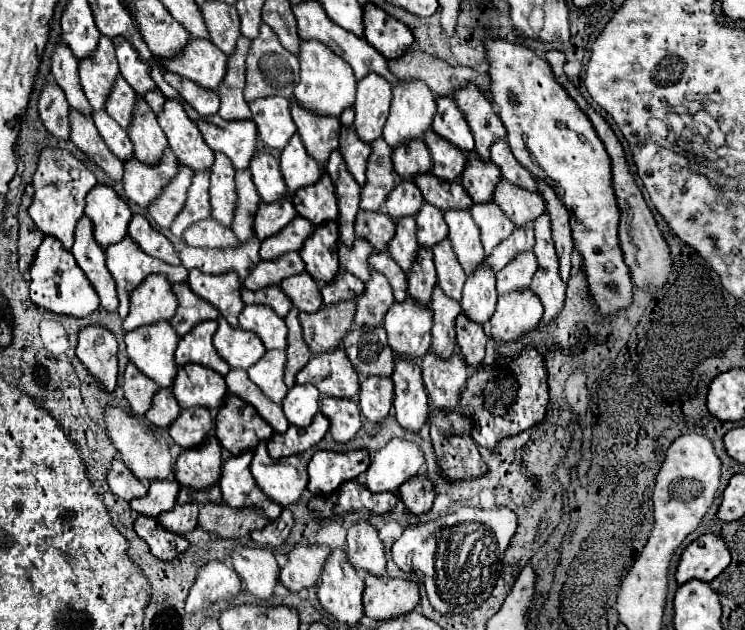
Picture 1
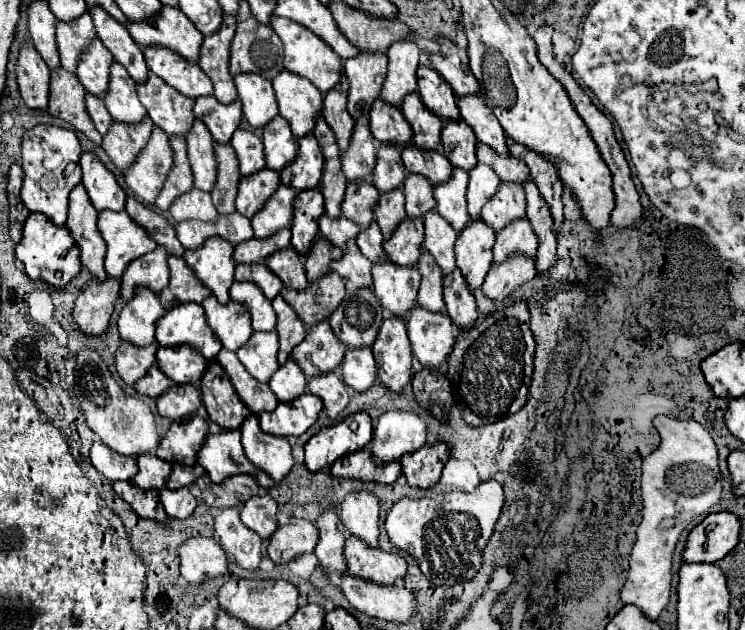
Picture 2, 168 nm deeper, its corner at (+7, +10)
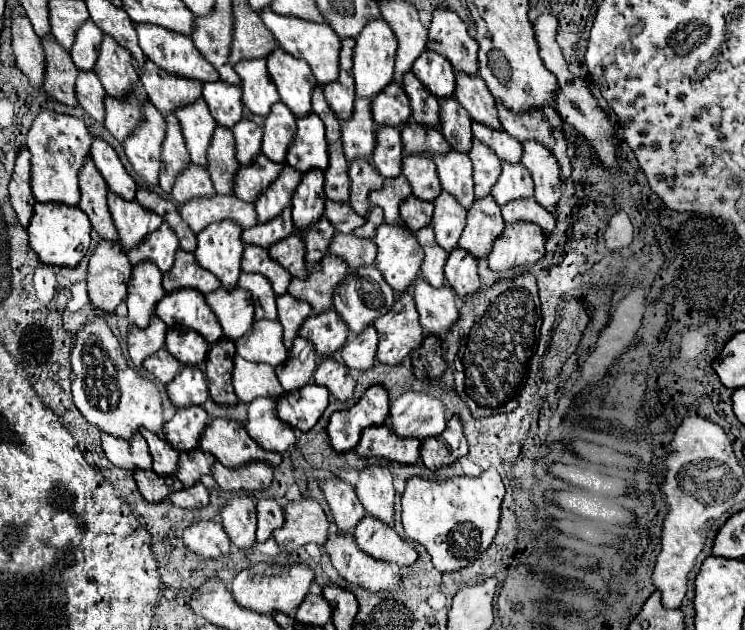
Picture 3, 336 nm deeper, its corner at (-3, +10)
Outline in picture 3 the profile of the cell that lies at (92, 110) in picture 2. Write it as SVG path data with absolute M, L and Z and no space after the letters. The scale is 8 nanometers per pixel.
M78 70L76 78L76 100L78 104L98 122L104 120L104 96L106 90L102 88L98 76L94 72L82 72Z

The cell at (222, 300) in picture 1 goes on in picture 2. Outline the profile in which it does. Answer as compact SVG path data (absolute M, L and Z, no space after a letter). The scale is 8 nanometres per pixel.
M210 238L202 248L186 250L184 260L198 280L212 290L220 304L230 302L230 286L234 284L236 262L232 260L234 248L222 238Z

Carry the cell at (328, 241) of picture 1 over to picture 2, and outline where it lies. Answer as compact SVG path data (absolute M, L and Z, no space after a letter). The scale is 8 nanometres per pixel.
M320 190L300 192L294 200L294 220L292 220L292 248L306 256L318 236L318 220L324 214L324 200Z

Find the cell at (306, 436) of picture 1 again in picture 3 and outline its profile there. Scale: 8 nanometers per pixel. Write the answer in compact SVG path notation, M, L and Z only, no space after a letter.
M310 382L306 388L286 392L278 398L278 416L292 428L310 430L328 406L328 388Z

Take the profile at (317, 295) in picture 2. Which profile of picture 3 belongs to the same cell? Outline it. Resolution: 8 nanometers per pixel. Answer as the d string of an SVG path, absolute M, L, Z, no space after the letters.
M326 254L316 266L310 268L304 280L292 278L288 292L298 300L306 300L314 312L324 312L332 308L332 290L346 276L346 270L348 264L342 258Z

